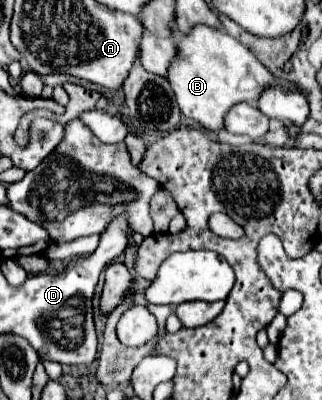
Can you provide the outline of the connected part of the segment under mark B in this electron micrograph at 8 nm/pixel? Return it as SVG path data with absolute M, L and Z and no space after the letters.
M205 25L195 27L189 35L181 35L175 27L173 31L177 35L179 53L169 67L169 83L175 91L177 105L183 115L195 119L211 133L219 133L223 129L225 115L235 103L257 103L267 87L275 85L285 91L305 93L297 83L275 77L245 45L241 45L225 31L215 31Z

